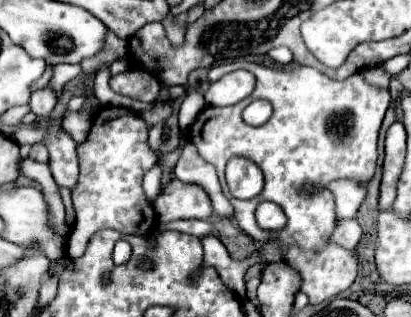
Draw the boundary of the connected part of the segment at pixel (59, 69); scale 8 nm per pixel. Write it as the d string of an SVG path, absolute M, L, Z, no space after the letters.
M58 64L58 66L52 66L52 78L48 82L48 88L54 90L56 98L60 98L64 86L70 80L78 78L78 76L80 76L80 66L78 64Z

